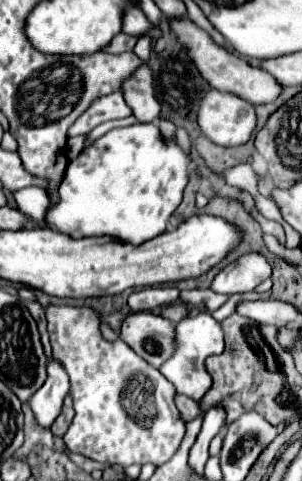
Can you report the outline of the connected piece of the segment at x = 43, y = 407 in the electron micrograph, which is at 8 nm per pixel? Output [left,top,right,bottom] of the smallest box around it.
[29,361,69,427]

